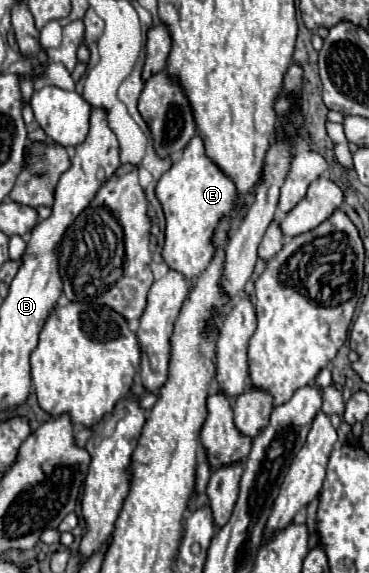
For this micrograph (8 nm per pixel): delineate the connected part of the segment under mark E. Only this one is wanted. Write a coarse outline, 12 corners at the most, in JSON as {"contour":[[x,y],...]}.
{"contour":[[202,137],[156,187],[166,265],[196,279],[214,259],[214,231],[242,219],[238,193]]}

